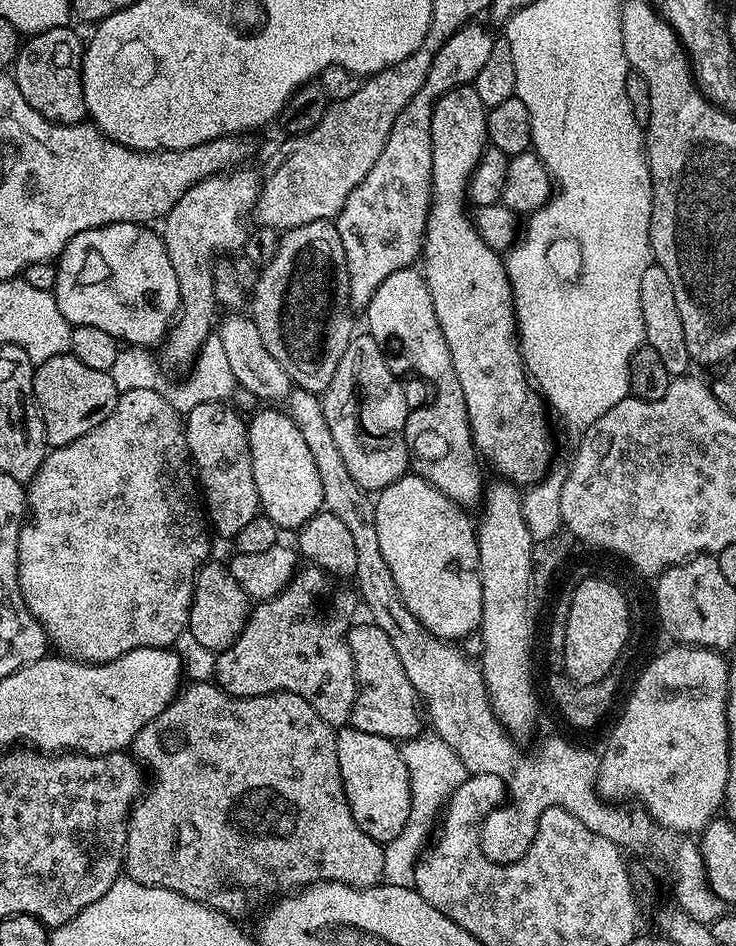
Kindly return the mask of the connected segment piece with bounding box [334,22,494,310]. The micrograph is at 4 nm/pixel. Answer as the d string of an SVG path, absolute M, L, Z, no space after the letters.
M469 22L461 26L452 37L436 52L430 62L430 74L426 74L426 82L422 82L422 90L410 98L406 110L398 114L394 126L390 130L390 138L386 138L386 146L382 146L382 154L378 154L378 162L370 166L370 174L354 190L350 190L350 198L342 206L335 218L338 238L342 238L342 250L346 254L346 270L348 271L348 299L356 310L367 309L370 298L374 298L374 290L394 274L394 270L411 268L417 263L424 246L424 231L428 221L428 206L432 202L432 143L430 142L430 122L434 114L434 106L442 94L463 84L472 84L478 78L478 70L486 66L494 47L494 39L480 22Z

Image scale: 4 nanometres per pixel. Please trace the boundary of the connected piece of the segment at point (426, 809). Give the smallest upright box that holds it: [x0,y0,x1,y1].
[383,734,470,888]

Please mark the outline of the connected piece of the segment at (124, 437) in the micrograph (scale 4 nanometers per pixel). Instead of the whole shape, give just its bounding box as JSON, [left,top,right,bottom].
[18,389,210,664]

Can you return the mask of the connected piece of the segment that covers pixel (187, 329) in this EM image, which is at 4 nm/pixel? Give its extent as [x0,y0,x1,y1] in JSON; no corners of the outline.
[162,166,261,369]

